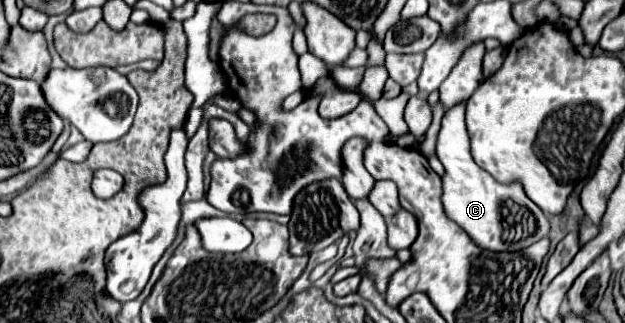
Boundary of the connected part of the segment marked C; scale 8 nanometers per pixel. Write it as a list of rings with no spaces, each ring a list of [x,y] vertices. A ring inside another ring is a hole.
[[[465,105],[447,109],[439,139],[437,157],[445,167],[443,207],[445,213],[473,239],[475,245],[495,253],[523,251],[549,233],[549,221],[543,211],[523,193],[521,185],[499,185],[485,169],[481,169],[469,151],[469,135],[465,129]]]

